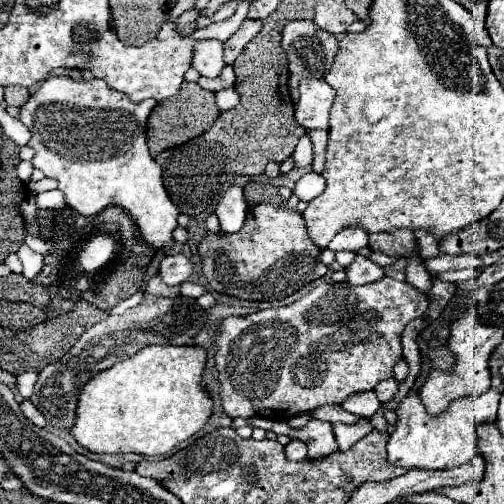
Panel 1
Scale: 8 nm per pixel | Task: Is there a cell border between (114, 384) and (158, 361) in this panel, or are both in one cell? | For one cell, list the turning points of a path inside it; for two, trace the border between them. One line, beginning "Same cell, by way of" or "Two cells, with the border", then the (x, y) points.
Same cell, by way of (119, 388)

